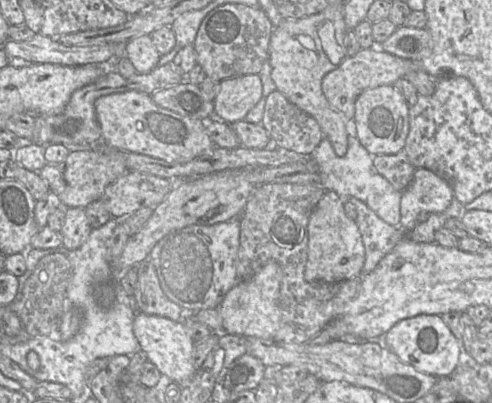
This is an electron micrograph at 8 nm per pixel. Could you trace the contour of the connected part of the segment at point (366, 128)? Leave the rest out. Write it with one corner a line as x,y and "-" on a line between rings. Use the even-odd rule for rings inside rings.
383,85
362,92
355,101
356,137
371,155
396,154
403,150
409,133
410,105
392,85

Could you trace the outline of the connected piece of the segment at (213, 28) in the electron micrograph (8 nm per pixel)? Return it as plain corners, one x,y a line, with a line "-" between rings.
227,3
220,5
210,11
202,20
195,41
193,43
193,47
197,54
197,64
200,64
204,69
206,76
217,79
218,81
222,81
224,79
228,79
235,76
247,75
247,74
259,74
262,70
262,66
264,61
268,60
269,54
269,44
272,31
274,29
274,25
271,23
270,19
266,15
266,13
260,7
251,7
240,3

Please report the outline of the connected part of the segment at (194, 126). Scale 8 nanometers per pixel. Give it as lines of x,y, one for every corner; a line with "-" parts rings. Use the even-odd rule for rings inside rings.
138,91
109,94
95,101
97,121
101,128
102,141
117,150
147,155
167,162
186,162
211,151
215,146
210,139
204,120
180,115
159,107
150,95

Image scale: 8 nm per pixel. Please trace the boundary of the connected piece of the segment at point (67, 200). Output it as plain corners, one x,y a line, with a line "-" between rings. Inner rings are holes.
71,151
67,158
57,164
46,164
39,172
50,192
58,196
62,207
83,208
101,199
105,188
128,171
122,158
100,151

